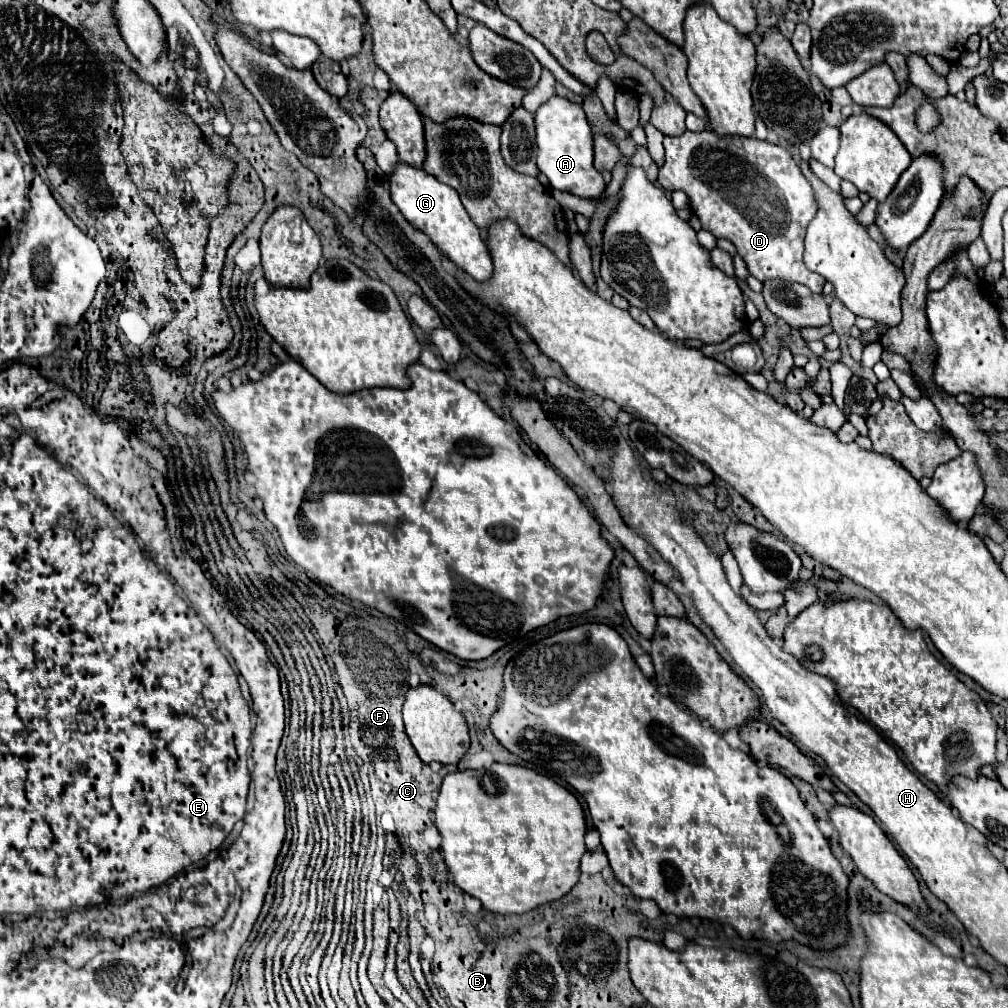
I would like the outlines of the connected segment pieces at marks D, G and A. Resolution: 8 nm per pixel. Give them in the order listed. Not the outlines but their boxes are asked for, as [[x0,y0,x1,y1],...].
[[659,130,825,294],[389,164,493,282],[537,96,605,200]]

